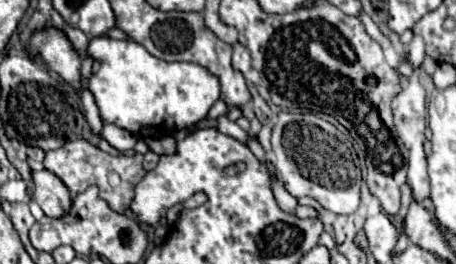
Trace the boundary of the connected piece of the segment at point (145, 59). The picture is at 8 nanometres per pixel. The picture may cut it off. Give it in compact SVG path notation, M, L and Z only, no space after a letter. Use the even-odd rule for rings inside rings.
M96 37L88 45L88 57L100 63L100 69L94 77L90 77L90 91L96 99L96 105L100 109L100 115L104 121L114 123L126 131L130 131L134 137L166 137L170 131L178 131L184 127L192 127L198 121L208 117L210 107L220 99L220 83L216 75L208 73L202 65L186 63L186 61L162 61L150 55L142 45L134 41L116 41L116 39L104 39Z

